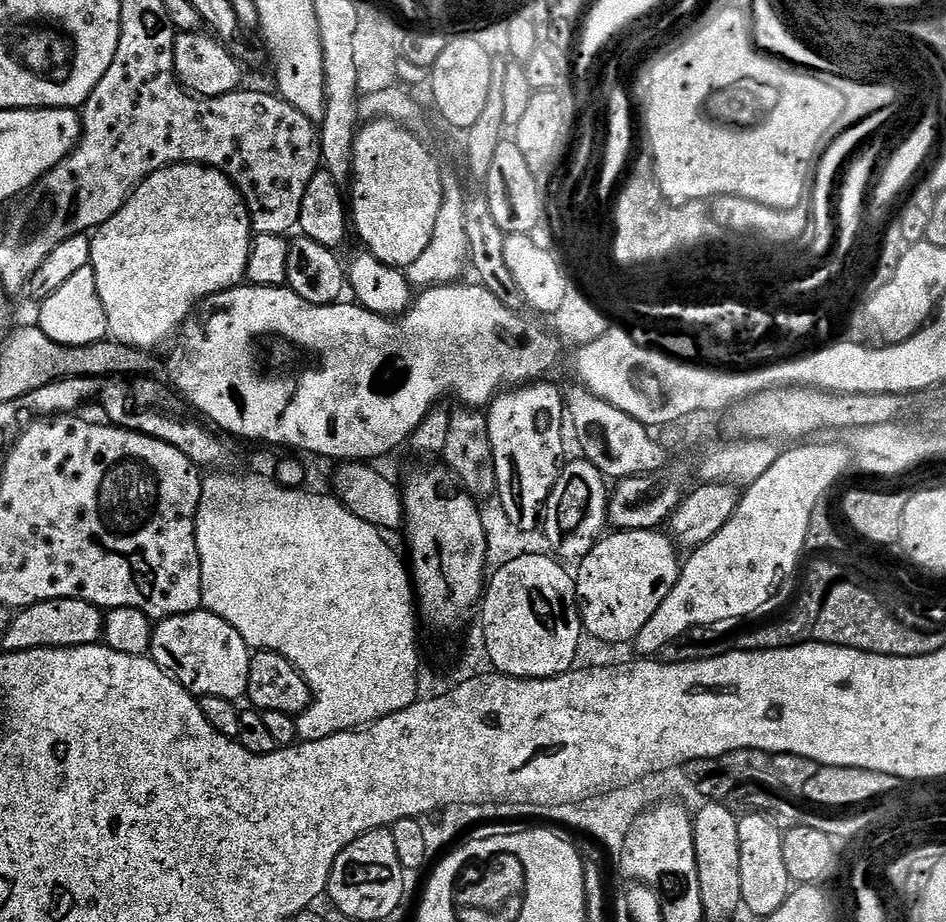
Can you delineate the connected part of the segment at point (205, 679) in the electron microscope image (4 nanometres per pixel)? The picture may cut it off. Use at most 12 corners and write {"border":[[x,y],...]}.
{"border":[[207,610],[167,616],[150,659],[197,698],[248,694],[253,653]]}

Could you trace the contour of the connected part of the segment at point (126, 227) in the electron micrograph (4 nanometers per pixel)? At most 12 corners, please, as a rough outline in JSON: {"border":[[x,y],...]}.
{"border":[[206,164],[91,239],[111,339],[153,350],[245,283],[254,229]]}

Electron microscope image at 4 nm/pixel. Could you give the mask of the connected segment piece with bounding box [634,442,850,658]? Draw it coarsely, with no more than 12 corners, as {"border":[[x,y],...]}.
{"border":[[800,442],[691,549],[641,657],[767,606],[850,452]]}

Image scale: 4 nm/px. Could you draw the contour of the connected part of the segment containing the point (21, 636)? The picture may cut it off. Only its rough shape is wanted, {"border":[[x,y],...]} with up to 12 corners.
{"border":[[74,598],[11,617],[6,652],[77,648],[104,638],[101,608]]}

